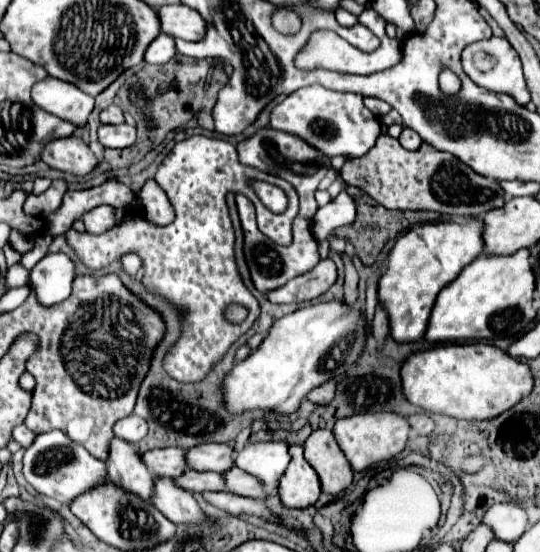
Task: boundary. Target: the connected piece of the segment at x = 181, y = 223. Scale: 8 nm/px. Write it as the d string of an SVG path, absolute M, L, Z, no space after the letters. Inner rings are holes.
M191 135L175 143L175 147L161 161L155 179L165 189L169 201L177 211L175 223L159 227L147 221L141 213L129 211L123 223L101 235L93 235L87 231L79 233L73 227L63 235L75 255L83 261L83 265L95 271L105 269L109 263L121 259L125 253L135 253L141 257L145 269L141 283L147 287L147 291L169 301L181 315L181 335L167 351L163 359L163 369L181 383L201 381L211 371L211 367L225 355L225 351L241 335L245 335L245 331L255 323L261 313L259 301L245 287L235 261L235 229L229 217L227 193L241 193L252 201L259 229L269 235L277 245L289 245L293 241L291 225L299 213L299 197L295 187L285 179L239 163L235 147L229 141L205 135ZM247 177L259 177L263 181L279 185L289 197L287 211L273 213L267 209L256 193L251 191ZM227 303L247 305L247 319L239 325L227 323L223 319L223 309Z

